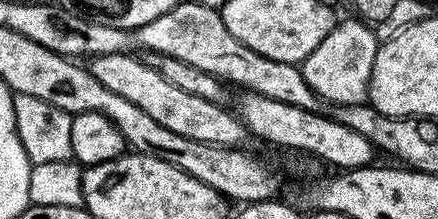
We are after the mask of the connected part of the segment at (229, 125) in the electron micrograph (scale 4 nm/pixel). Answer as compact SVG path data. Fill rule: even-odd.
M117 53L116 55L100 55L91 57L88 68L108 91L116 91L128 103L136 103L140 111L148 111L160 127L168 127L168 131L176 131L176 135L184 135L184 139L196 139L213 145L243 144L242 140L248 137L246 127L233 112L229 113L226 105L217 105L208 99L200 99L200 95L188 95L188 91L180 91L180 87L172 87L164 75L160 75L152 67L148 67L145 60L129 53Z

